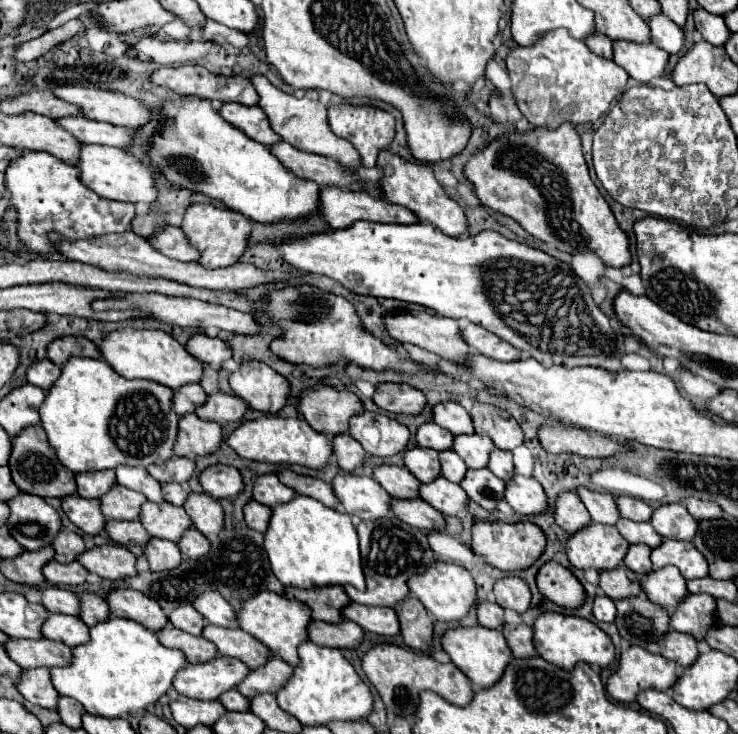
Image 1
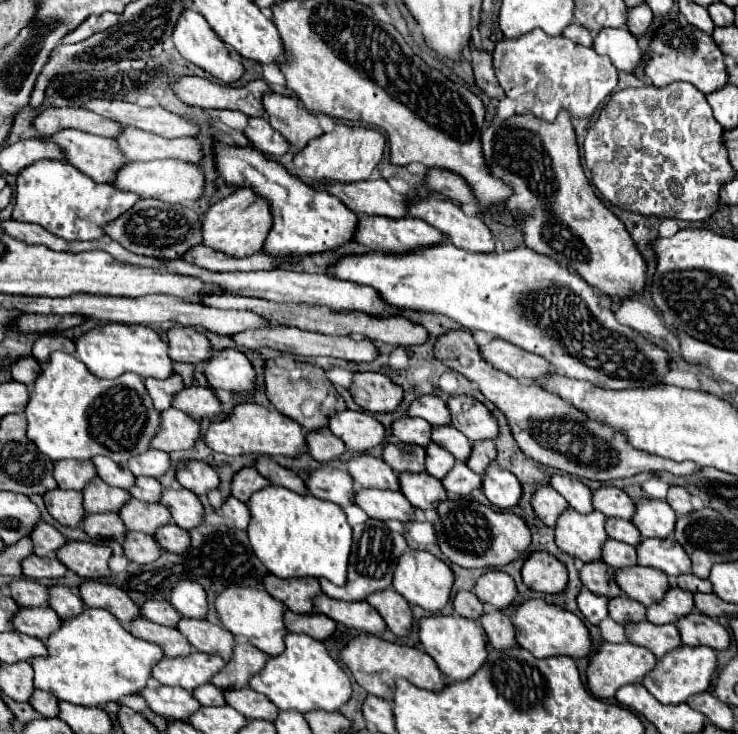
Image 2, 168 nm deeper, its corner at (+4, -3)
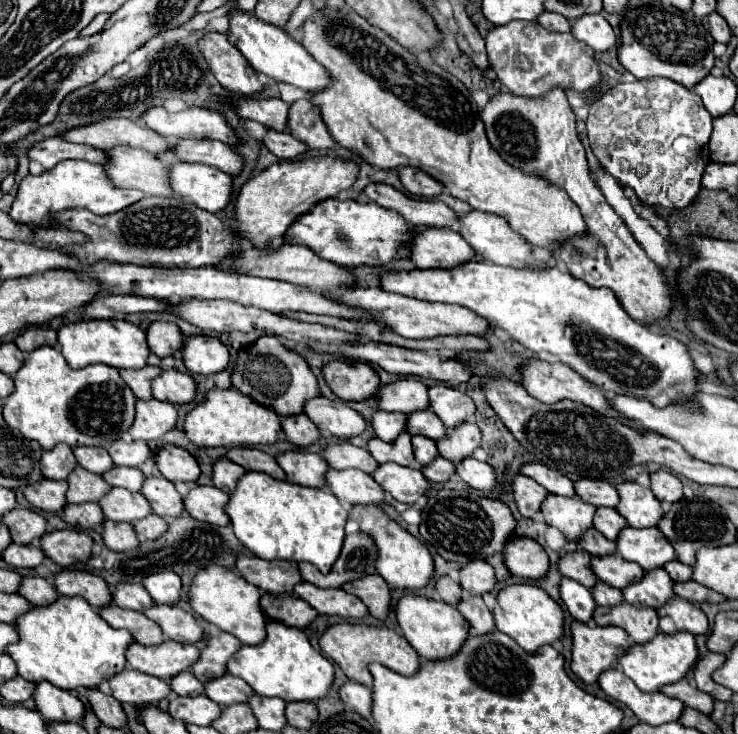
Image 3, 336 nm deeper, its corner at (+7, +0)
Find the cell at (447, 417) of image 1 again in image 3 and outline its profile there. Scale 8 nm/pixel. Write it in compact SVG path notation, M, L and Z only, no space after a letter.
M397 380L379 388L379 408L387 412L411 414L415 410L427 410L427 386L419 380Z

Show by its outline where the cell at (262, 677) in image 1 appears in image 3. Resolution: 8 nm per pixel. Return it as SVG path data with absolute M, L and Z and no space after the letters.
M221 632L215 638L207 638L207 646L201 650L199 660L193 664L193 674L197 676L197 680L207 684L207 682L223 676L227 672L227 660L241 646L243 644L227 632Z

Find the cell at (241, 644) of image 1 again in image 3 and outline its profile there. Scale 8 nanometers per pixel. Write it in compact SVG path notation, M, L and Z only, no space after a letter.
M157 604L145 610L145 616L155 620L169 640L175 640L181 644L197 644L205 638L203 628L197 624L197 620L179 606L159 606Z

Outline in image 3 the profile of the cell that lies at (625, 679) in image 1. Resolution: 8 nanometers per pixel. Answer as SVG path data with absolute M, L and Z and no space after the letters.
M573 622L573 662L571 670L585 684L595 684L597 678L615 668L619 656L633 646L627 632L617 626L587 626Z

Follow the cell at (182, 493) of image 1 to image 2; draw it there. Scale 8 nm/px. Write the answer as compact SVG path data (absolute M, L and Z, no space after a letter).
M136 477L136 483L128 489L128 493L134 497L134 499L140 499L140 501L158 501L160 495L162 495L162 485L158 483L158 479L154 477Z

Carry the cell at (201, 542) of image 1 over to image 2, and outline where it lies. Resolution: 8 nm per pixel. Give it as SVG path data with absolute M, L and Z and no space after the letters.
M168 523L164 527L158 527L154 533L156 543L164 549L164 551L174 551L174 553L182 553L186 551L186 547L190 547L190 535L188 531L180 529L174 523Z

